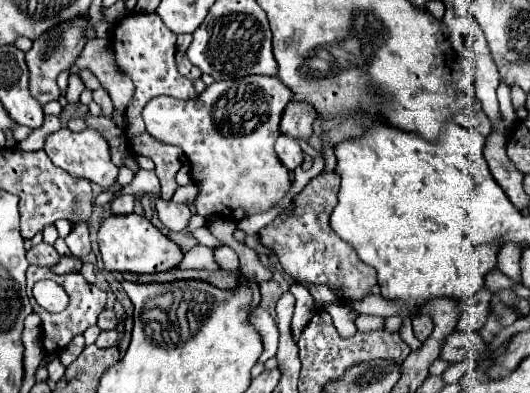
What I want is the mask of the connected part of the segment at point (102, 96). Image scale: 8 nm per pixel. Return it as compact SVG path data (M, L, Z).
M98 87L98 89L94 91L94 101L102 107L102 111L104 111L104 115L106 115L106 117L112 117L114 105L112 105L112 99L110 99L110 95L106 93L106 89L104 89L104 87Z

